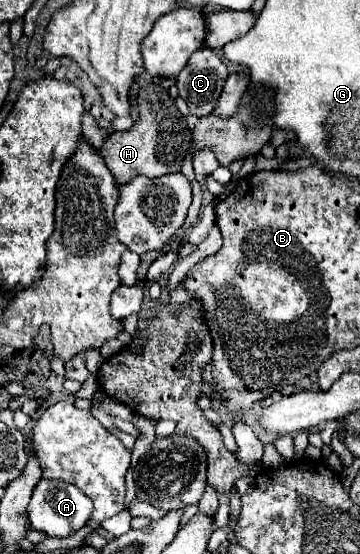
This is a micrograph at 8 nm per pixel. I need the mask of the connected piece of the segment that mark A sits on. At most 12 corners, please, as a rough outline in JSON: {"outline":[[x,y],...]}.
{"outline":[[43,478],[27,514],[33,530],[69,538],[93,502],[77,486]]}

